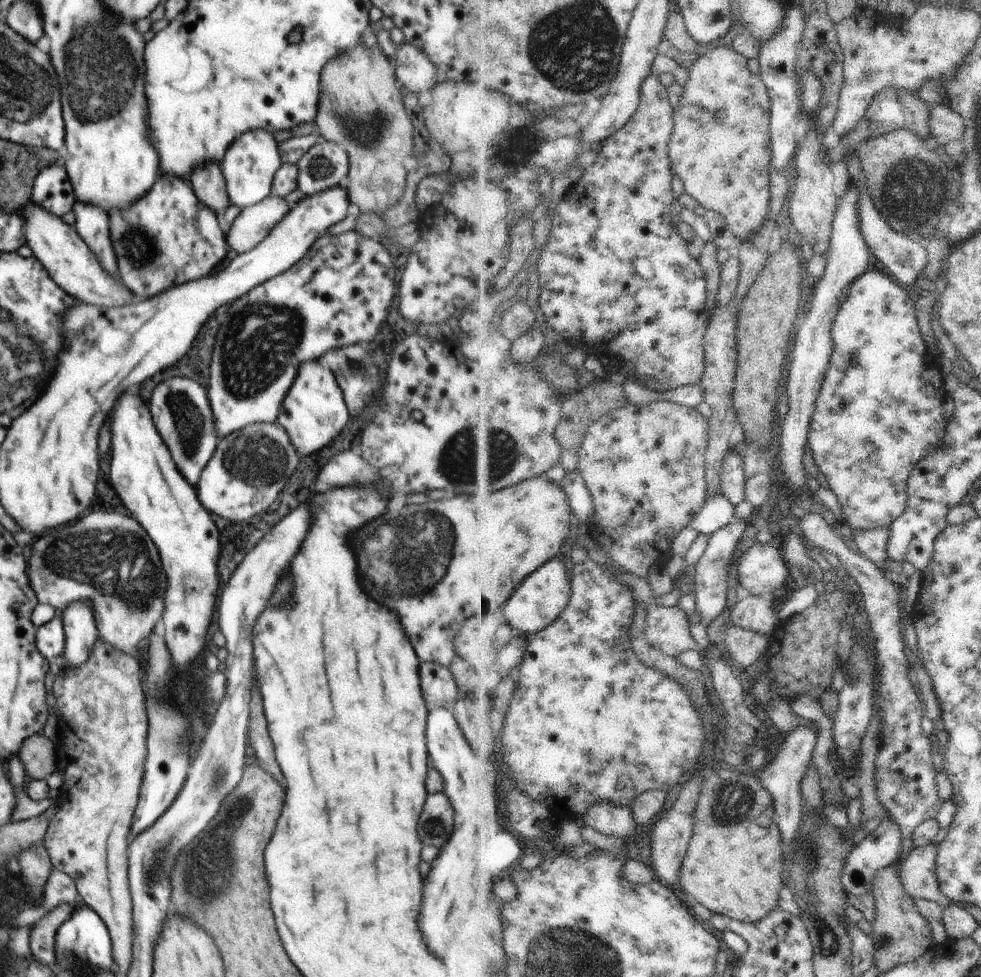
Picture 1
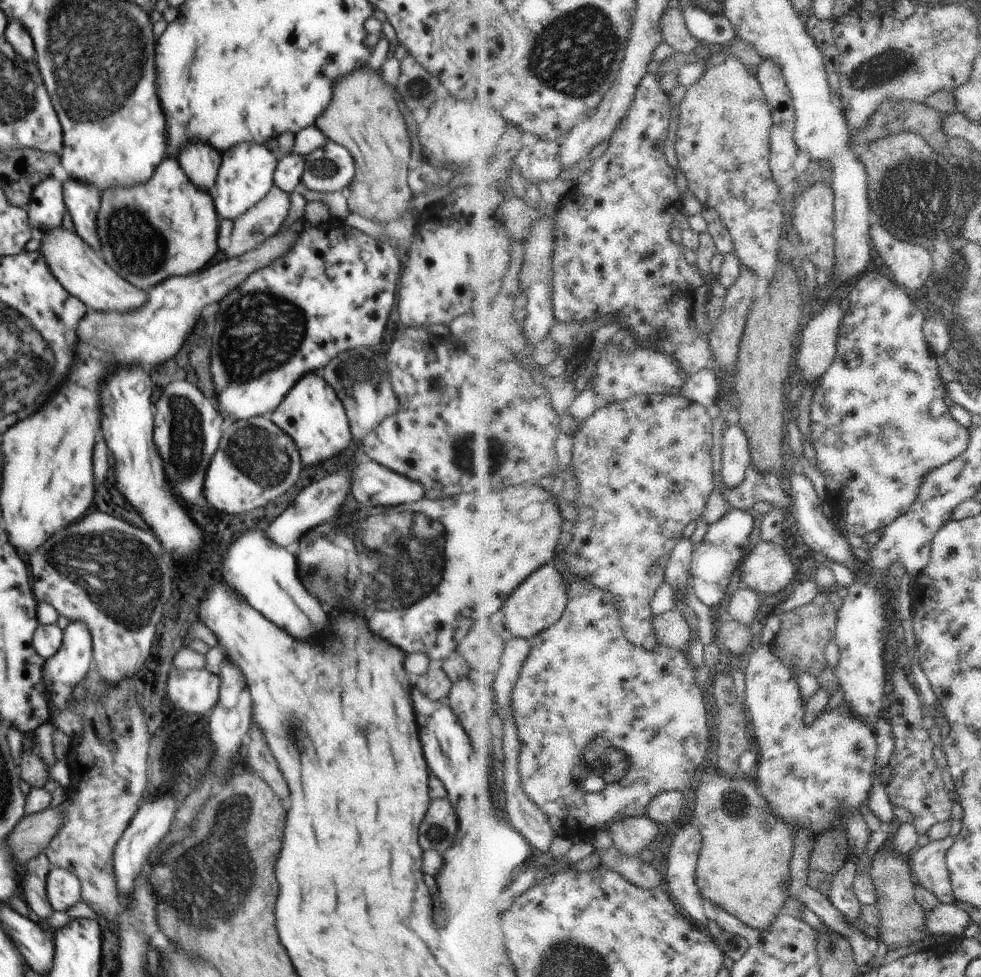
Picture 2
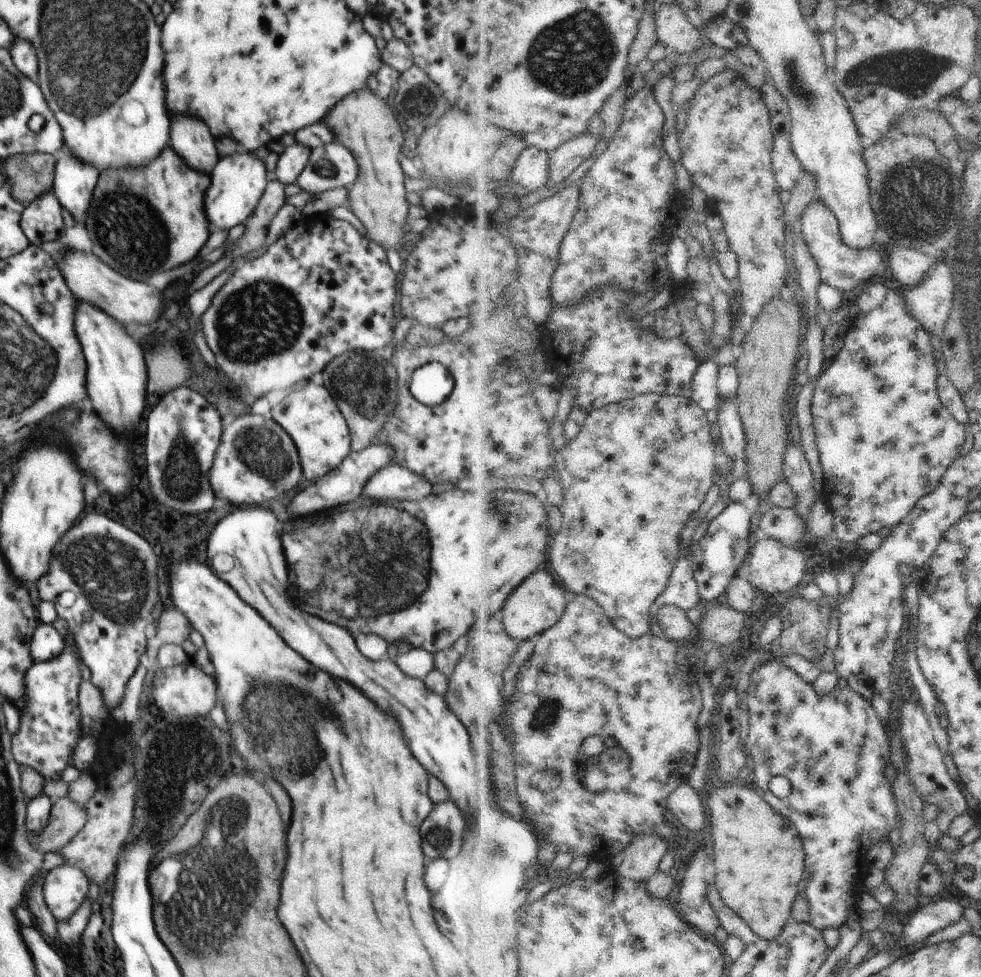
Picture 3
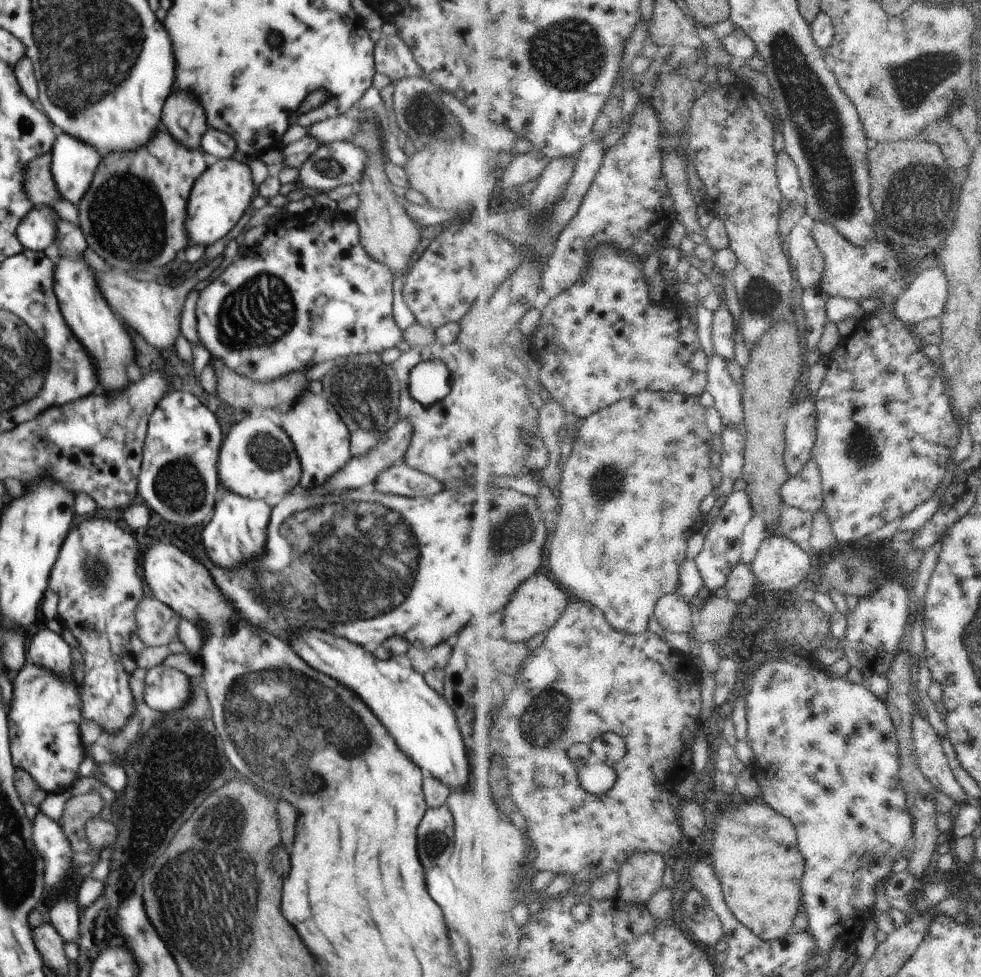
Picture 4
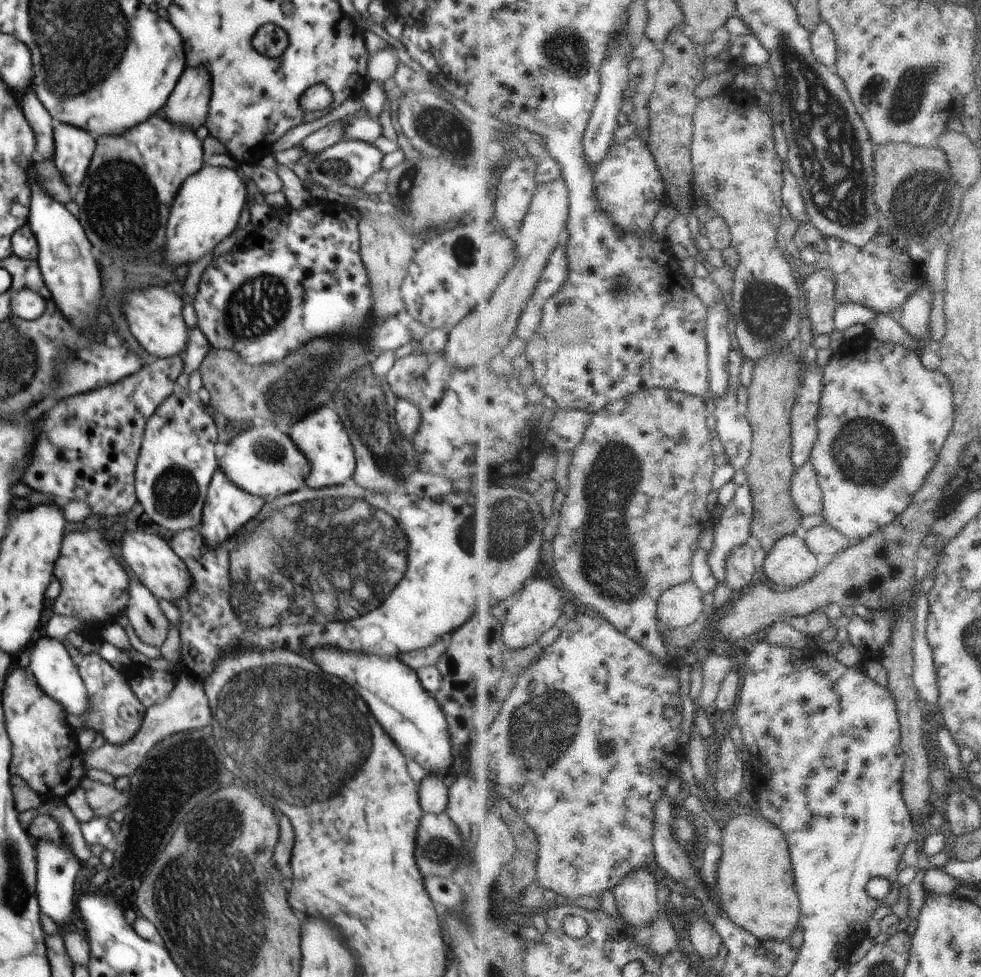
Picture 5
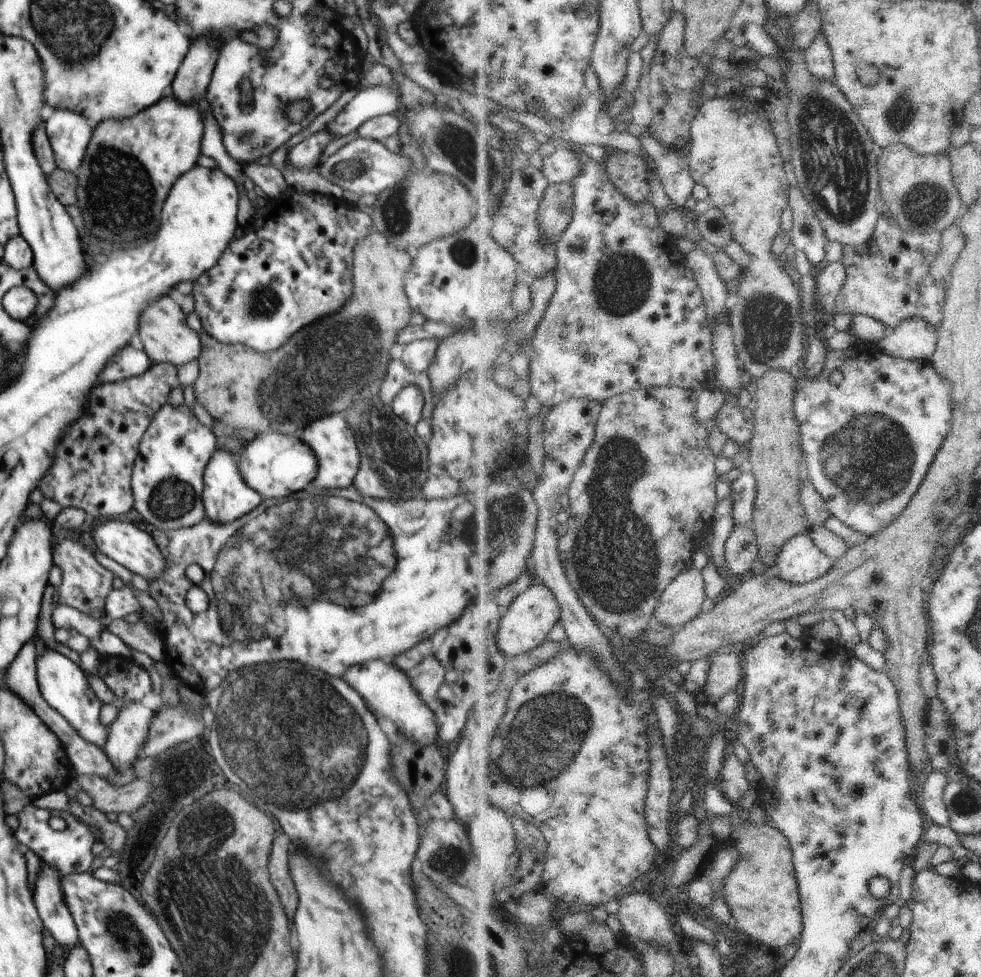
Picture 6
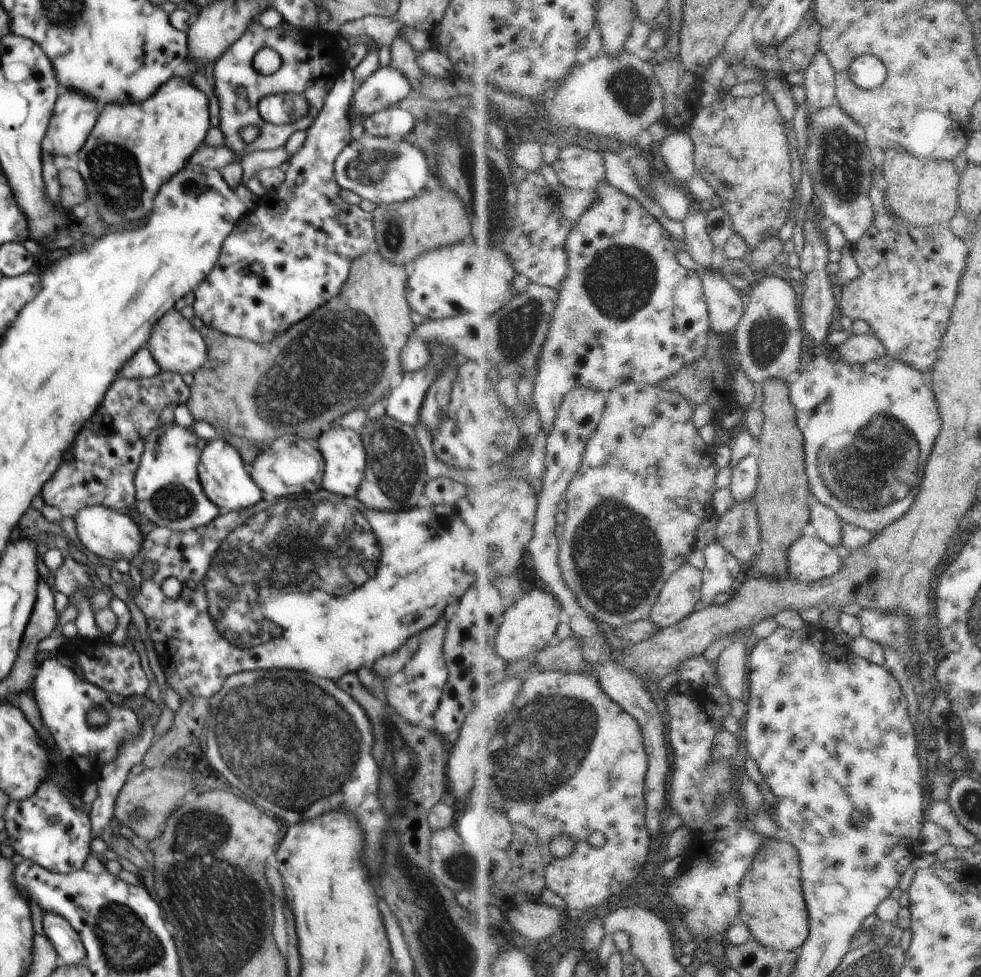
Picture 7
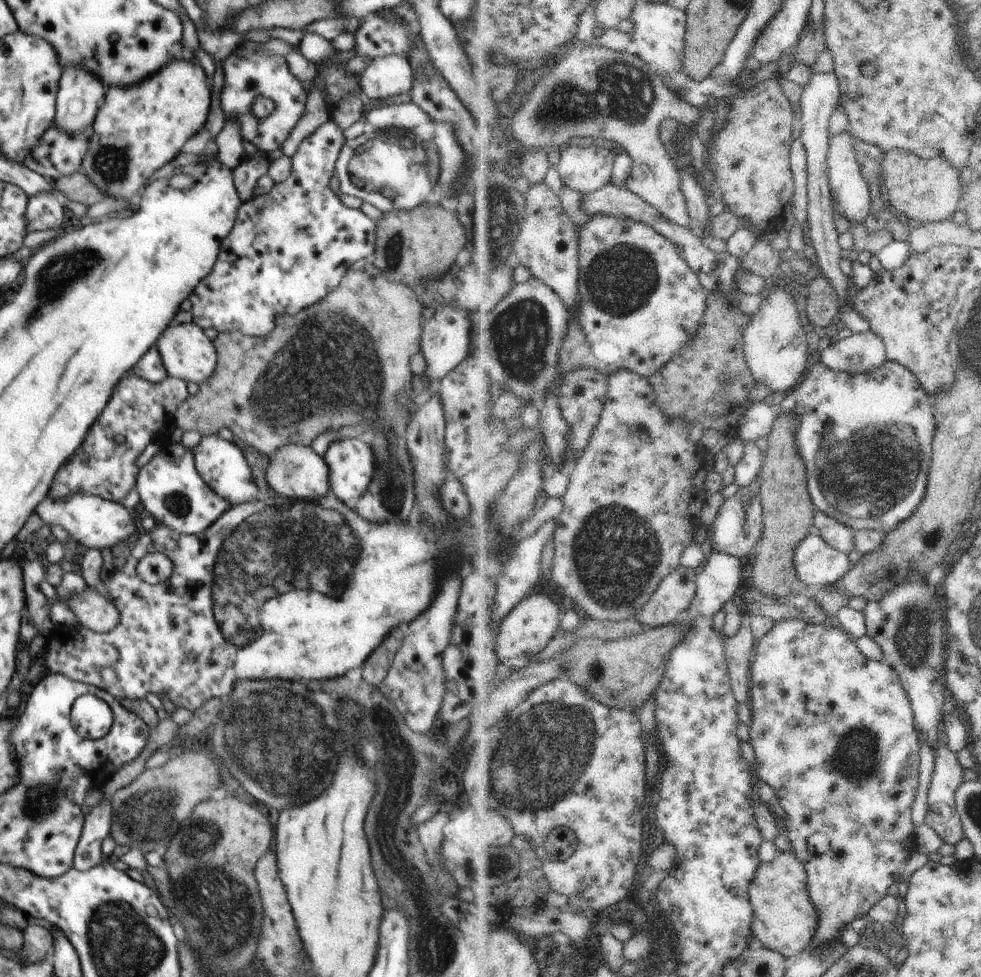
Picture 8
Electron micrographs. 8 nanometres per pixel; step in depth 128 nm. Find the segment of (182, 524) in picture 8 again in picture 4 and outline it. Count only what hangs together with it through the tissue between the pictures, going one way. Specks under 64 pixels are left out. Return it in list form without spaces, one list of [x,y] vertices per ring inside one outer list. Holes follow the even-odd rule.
[[[173,390],[166,394],[150,416],[138,474],[137,493],[146,501],[149,510],[158,512],[164,520],[174,524],[194,526],[198,522],[209,522],[218,492],[217,464],[222,442],[218,418],[194,394]]]

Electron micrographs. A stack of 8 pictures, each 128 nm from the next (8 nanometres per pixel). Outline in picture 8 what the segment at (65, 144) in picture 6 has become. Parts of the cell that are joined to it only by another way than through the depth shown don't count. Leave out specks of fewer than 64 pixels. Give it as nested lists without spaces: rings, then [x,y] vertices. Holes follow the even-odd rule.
[[[78,66],[62,67],[55,99],[56,126],[66,134],[90,134],[94,118],[104,103],[106,88]]]

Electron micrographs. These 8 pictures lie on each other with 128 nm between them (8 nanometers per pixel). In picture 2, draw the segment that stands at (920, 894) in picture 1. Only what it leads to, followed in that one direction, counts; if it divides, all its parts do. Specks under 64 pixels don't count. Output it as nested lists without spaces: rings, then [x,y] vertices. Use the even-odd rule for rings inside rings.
[[[949,836],[940,840],[930,841],[912,853],[913,879],[915,884],[926,888],[938,898],[940,903],[956,903],[950,871],[946,864],[949,846],[954,844],[955,837]]]

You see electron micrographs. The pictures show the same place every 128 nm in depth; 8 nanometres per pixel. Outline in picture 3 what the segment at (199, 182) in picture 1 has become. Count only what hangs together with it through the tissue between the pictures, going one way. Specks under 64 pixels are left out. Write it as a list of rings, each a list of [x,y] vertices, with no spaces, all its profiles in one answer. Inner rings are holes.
[[[170,116],[170,120],[170,146],[191,169],[210,176],[220,156],[209,128],[196,118]]]

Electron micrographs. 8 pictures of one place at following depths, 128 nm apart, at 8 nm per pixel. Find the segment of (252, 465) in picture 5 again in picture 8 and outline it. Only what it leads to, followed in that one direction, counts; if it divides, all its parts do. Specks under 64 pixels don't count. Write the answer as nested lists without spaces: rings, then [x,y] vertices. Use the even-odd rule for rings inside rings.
[[[286,444],[276,450],[268,459],[266,482],[277,495],[290,499],[318,502],[330,491],[330,472],[323,457],[318,456],[311,446],[304,444]]]

